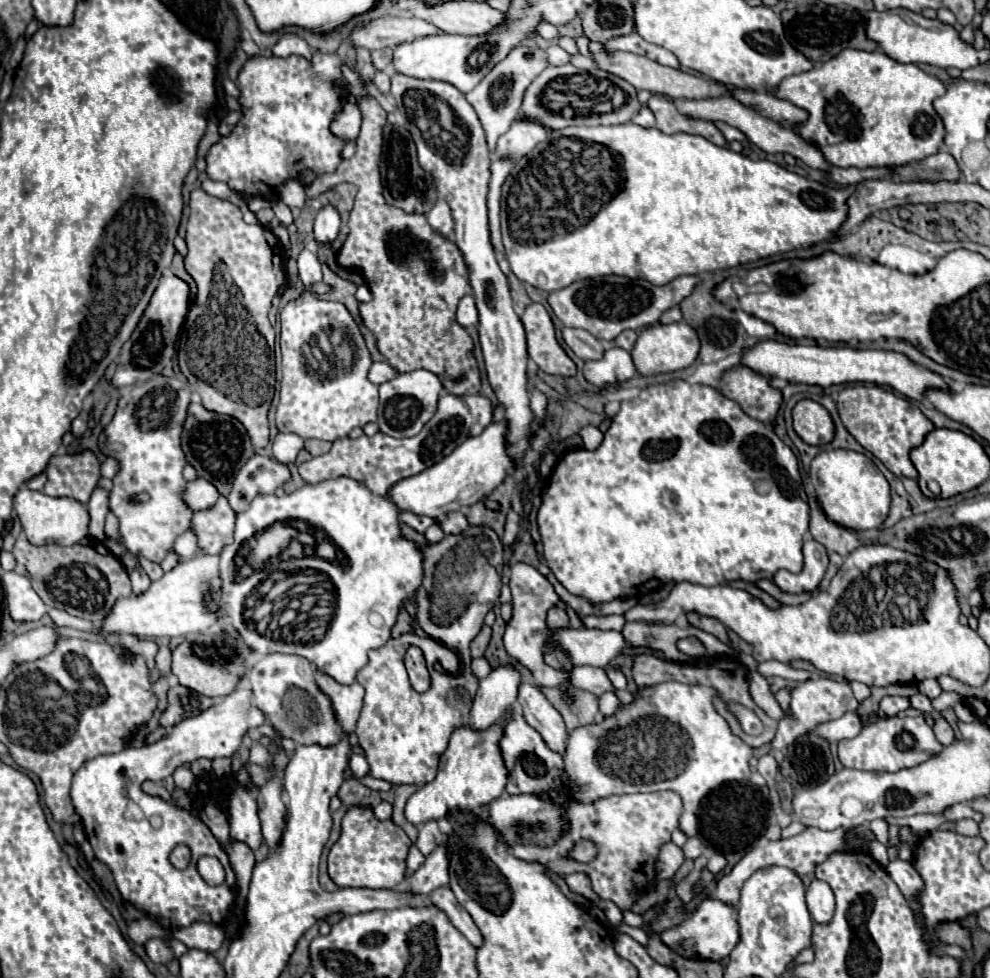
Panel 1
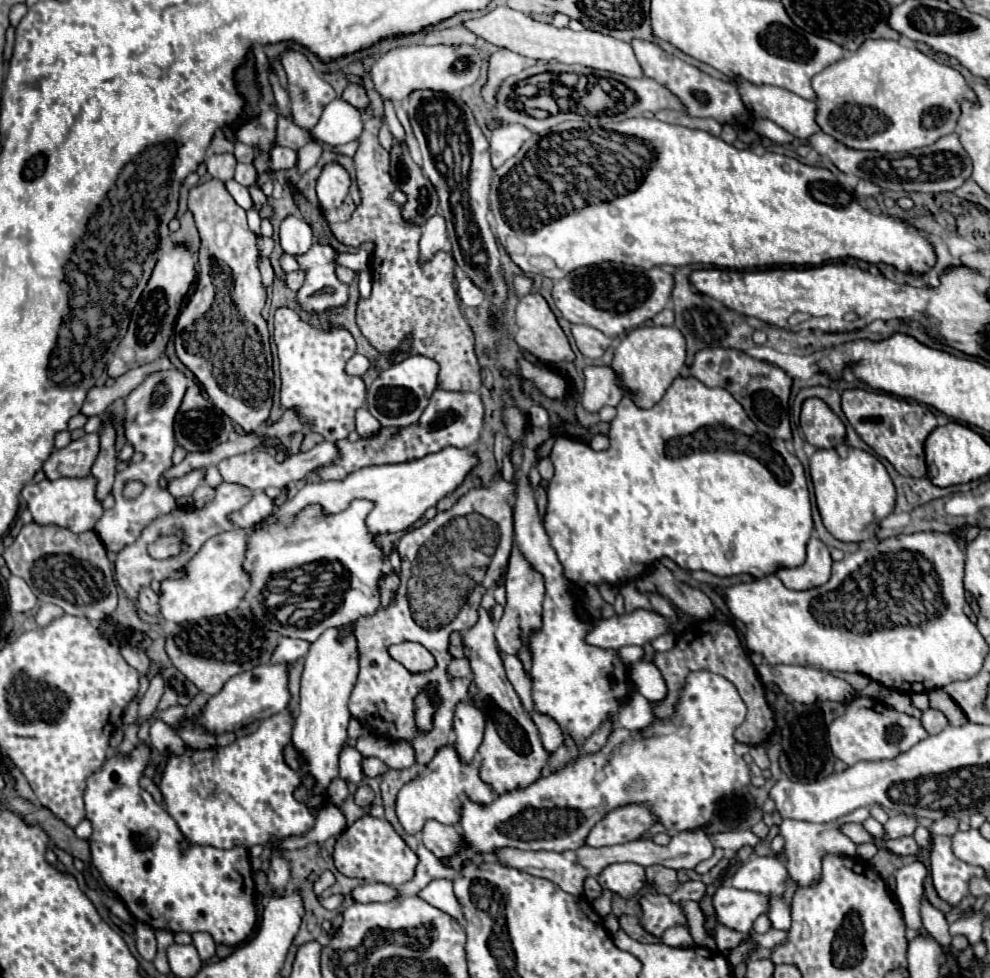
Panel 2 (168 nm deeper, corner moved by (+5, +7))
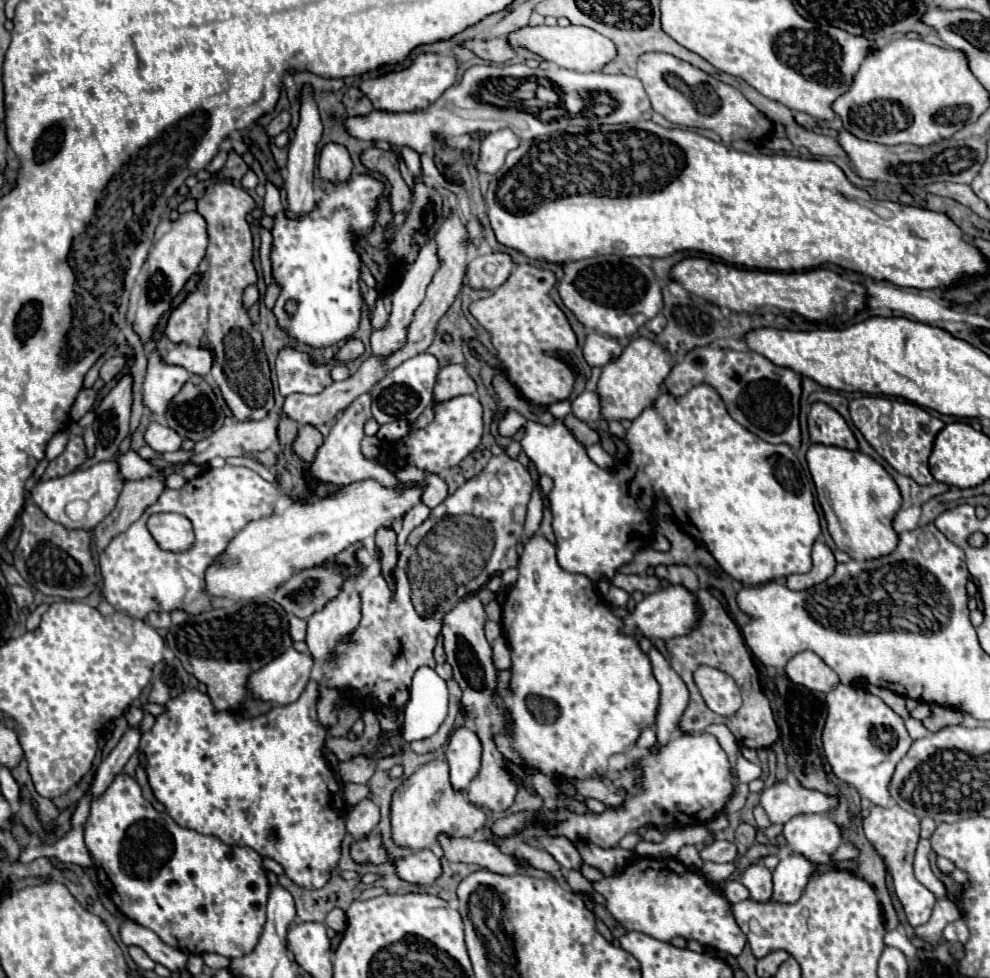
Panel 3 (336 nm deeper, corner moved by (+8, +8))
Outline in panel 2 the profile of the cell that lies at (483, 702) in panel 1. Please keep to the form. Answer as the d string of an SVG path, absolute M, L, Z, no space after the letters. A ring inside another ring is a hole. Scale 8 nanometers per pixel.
M464 699L458 703L454 715L454 731L456 731L454 745L464 763L472 763L476 759L484 735L484 725L486 725L484 711L474 705L474 699Z

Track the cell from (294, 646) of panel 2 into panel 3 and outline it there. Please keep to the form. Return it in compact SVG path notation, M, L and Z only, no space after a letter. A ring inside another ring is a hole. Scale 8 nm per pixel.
M291 616L291 638L297 642L297 640L305 640L305 630L307 630L307 620L299 618L299 616Z

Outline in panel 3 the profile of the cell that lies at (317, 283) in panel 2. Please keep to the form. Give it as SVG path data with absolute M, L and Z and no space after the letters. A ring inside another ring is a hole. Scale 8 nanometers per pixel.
M357 174L345 182L323 186L321 200L301 220L285 216L285 208L273 216L271 264L273 264L273 280L281 286L273 314L277 318L277 326L289 338L303 342L311 348L327 348L341 340L349 340L357 332L361 320L361 306L363 306L359 274L365 264L361 262L355 246L359 238L365 238L365 234L373 230L373 224L377 220L377 200L383 196L383 188L385 184L381 180L369 174ZM287 300L297 302L297 312L293 316L289 316L283 308Z

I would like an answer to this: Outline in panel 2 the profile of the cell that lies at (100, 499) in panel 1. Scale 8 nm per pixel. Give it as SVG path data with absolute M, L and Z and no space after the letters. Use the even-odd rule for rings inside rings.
M104 425L100 433L100 453L92 467L92 477L96 483L96 499L104 501L112 489L114 473L116 473L116 451L114 451L114 429L110 425Z

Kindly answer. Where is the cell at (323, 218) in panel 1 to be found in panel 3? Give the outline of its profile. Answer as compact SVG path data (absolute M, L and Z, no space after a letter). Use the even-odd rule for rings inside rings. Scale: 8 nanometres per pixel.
M329 142L319 154L319 172L325 182L345 182L351 176L353 162L345 146Z

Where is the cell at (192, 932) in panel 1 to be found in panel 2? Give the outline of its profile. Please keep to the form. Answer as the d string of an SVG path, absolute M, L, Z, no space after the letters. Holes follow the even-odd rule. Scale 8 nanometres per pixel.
M200 931L198 933L192 933L192 943L194 943L194 947L198 949L198 953L200 953L200 957L204 961L214 955L216 943L214 943L214 939L212 939L210 933L200 933Z

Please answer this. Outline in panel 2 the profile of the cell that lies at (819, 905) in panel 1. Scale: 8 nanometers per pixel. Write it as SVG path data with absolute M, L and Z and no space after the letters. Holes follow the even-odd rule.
M866 811L864 817L854 817L854 815L848 815L848 817L842 817L834 823L824 823L824 825L814 825L814 823L804 823L804 821L794 821L794 819L784 819L782 825L780 825L780 835L784 837L786 845L786 867L788 867L788 873L790 873L790 879L798 885L798 887L812 887L820 881L822 877L822 867L820 867L820 859L822 855L826 855L828 851L850 851L850 855L856 853L856 847L854 843L850 843L850 839L846 839L846 835L842 835L838 831L838 827L842 823L848 823L848 821L856 821L856 823L862 823L866 817L870 817L870 813Z

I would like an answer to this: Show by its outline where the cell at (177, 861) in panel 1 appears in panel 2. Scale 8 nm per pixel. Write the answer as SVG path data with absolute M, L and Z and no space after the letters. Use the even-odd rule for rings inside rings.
M282 711L278 715L272 715L270 719L264 719L260 727L246 737L238 737L228 747L216 747L216 749L186 749L182 757L170 757L162 781L160 791L166 799L164 807L170 811L174 821L178 823L182 837L188 845L212 845L218 849L230 849L230 847L252 847L252 845L264 845L270 839L286 839L290 835L302 835L314 827L314 815L306 809L306 805L298 803L292 797L292 791L304 781L310 785L310 777L302 777L298 771L292 771L282 757L282 749L292 741L292 721L294 717L288 715L288 711Z

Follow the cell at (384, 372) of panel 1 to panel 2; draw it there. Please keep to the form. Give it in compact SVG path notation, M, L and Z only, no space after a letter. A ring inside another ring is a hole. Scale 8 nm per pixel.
M356 353L350 361L348 361L348 365L346 365L346 371L350 373L350 375L358 375L358 377L362 377L368 369L372 367L372 363L370 363L370 359L366 359L364 355L360 355L360 353Z

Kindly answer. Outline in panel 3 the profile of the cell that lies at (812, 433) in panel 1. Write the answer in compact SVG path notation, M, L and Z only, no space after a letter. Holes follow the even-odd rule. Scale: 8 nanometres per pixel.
M815 402L809 412L809 434L811 434L811 442L815 444L839 446L845 450L859 448L845 418L823 402Z

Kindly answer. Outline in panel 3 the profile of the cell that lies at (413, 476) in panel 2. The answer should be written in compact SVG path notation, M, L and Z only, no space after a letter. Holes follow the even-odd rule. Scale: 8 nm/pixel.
M357 482L319 502L295 502L283 516L273 514L271 518L249 522L247 528L231 540L223 558L207 570L207 592L211 596L233 600L267 597L271 590L285 584L301 570L317 566L347 546L375 536L377 528L393 528L395 522L419 502L421 492L423 490L419 486L401 486L401 492L395 492L379 486L377 482Z

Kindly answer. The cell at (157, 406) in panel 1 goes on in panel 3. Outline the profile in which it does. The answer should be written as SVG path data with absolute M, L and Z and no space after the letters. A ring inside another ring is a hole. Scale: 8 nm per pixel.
M153 350L149 354L149 366L143 382L143 402L149 410L165 414L169 400L189 380L189 372L183 366L171 366L163 362L163 354Z

